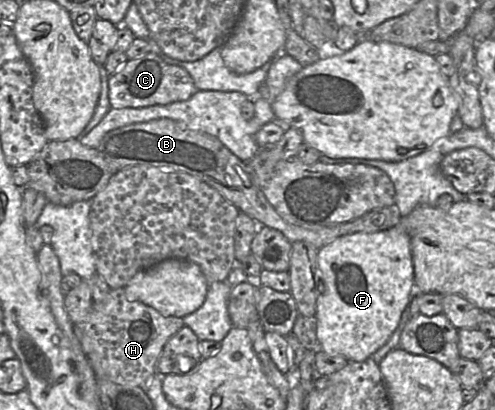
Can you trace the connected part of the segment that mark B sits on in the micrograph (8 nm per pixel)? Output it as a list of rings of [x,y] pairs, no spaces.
[[[160,118],[135,123],[108,132],[97,148],[113,173],[130,166],[150,166],[190,174],[216,189],[227,201],[256,220],[260,225],[274,228],[292,243],[309,242],[318,250],[334,239],[354,233],[373,233],[387,230],[400,223],[402,215],[396,205],[373,209],[349,222],[332,226],[307,228],[287,221],[268,201],[260,188],[254,170],[248,162],[232,153],[218,138],[186,127],[182,122]]]

